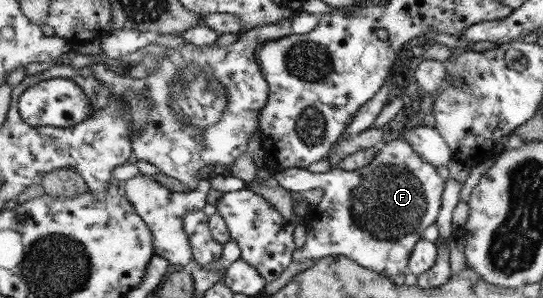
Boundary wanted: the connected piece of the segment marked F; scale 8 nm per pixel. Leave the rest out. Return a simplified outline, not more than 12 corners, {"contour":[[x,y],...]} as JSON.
{"contour":[[401,135],[356,170],[273,173],[324,192],[292,259],[390,275],[436,224],[447,181]]}

